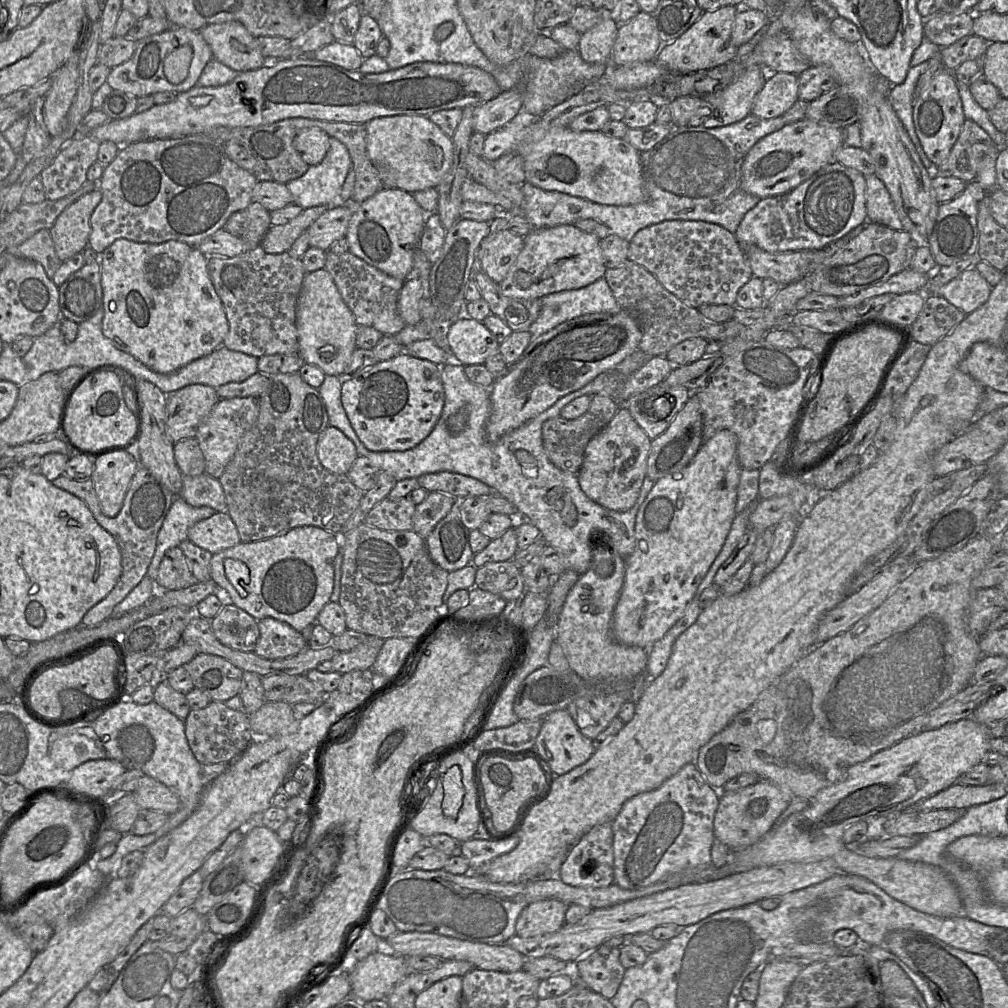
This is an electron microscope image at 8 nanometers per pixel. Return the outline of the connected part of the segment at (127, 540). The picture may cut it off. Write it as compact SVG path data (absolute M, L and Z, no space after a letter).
M139 466L128 487L121 510L115 517L107 517L101 511L91 479L73 480L61 475L51 482L57 488L83 500L98 524L114 537L121 551L122 574L119 581L103 600L88 610L82 619L83 626L94 627L108 619L114 607L123 601L147 574L156 550L158 532L171 507L174 495L147 468Z

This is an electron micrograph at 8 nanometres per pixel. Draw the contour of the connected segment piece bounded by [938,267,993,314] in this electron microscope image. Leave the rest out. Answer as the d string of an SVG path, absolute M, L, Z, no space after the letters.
M971 267L943 285L938 295L970 314L987 302L992 288L976 267Z

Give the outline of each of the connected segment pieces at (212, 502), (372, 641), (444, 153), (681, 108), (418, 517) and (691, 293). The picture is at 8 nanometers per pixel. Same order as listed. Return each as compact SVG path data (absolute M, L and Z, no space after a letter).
M203 473L198 476L182 475L180 497L193 507L208 506L216 512L226 512L226 499L218 479Z
M370 636L370 639L348 652L336 652L332 658L333 672L345 674L351 671L370 670L384 644L383 639Z
M385 116L365 125L367 153L385 188L409 193L435 188L450 170L454 156L452 140L427 116Z
M702 96L678 97L669 102L674 126L700 126L714 116L714 107Z
M428 492L426 498L415 507L413 531L424 540L435 526L451 511L455 498L442 492Z
M667 220L639 230L629 241L628 259L654 274L687 305L736 306L738 291L752 277L751 266L734 233L701 220Z

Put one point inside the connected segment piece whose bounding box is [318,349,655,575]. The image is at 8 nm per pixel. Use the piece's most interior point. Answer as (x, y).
(468, 452)

